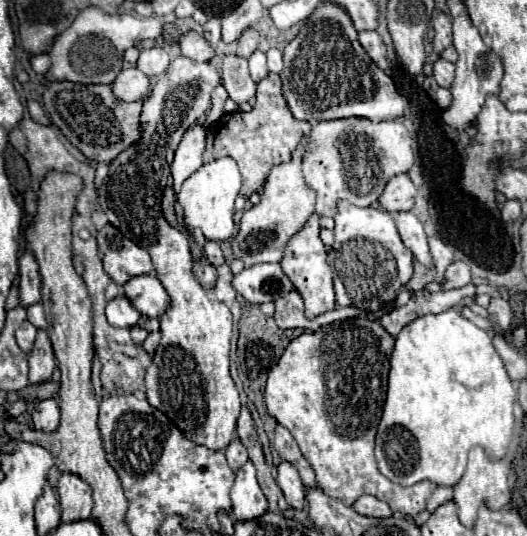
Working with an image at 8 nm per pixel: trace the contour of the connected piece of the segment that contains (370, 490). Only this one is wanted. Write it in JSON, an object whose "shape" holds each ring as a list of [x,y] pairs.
{"shape":[[[330,325],[302,333],[290,341],[270,371],[264,389],[268,413],[292,433],[302,455],[316,473],[318,487],[326,489],[330,497],[338,497],[344,505],[352,505],[362,495],[374,495],[386,501],[392,511],[416,517],[422,509],[426,509],[426,501],[434,493],[436,483],[426,479],[412,487],[404,487],[392,483],[378,471],[374,437],[382,417],[386,391],[360,391],[358,395],[350,395],[350,399],[328,391],[334,379],[334,365],[338,365],[340,355],[322,349],[322,341],[326,341],[326,337],[330,337]]]}

